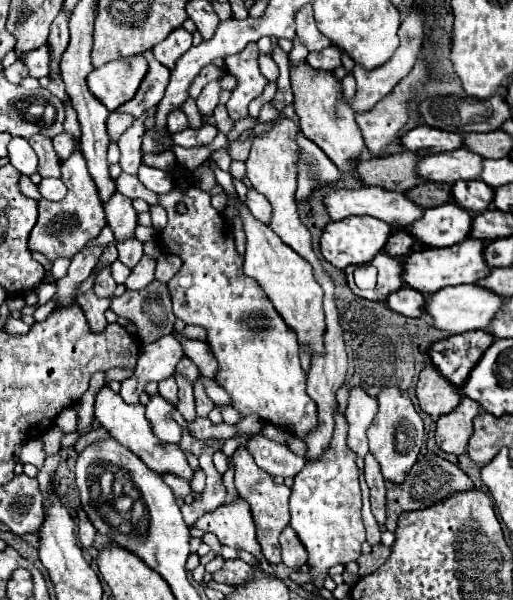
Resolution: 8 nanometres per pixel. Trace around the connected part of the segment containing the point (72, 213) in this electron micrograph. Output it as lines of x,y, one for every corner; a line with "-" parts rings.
64,101
64,107
66,107
66,121
64,121
64,131
70,133
76,141
76,149
74,153
62,161
62,183
68,187
68,193
62,201
46,201
46,199
40,199
38,201
38,221
30,233
30,239
28,239
28,247
30,249
36,249
40,251
50,263
58,257
64,257
64,259
70,259
74,257
74,253
78,253
78,249
82,249
88,241
96,239
98,233
102,231
102,227
106,225
106,217
104,217
104,205
102,205
102,199
98,195
98,187
94,183
94,179
90,177
88,173
88,165
86,165
86,159
80,151
80,125
78,125
78,119
76,119
76,111
66,105

